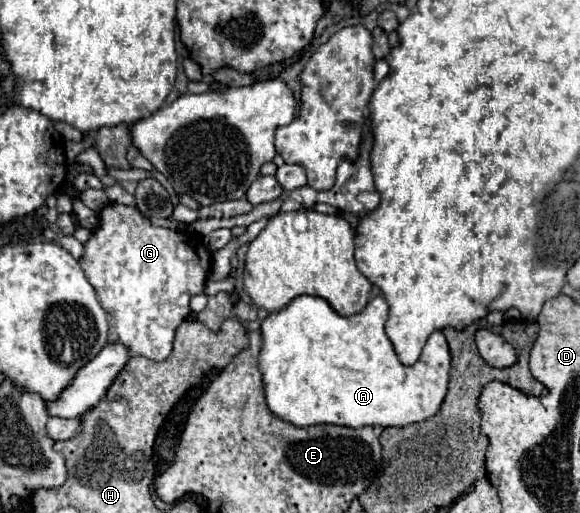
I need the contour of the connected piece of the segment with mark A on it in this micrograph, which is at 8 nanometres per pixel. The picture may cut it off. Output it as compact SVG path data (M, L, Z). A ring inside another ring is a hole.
M310 294L296 296L282 310L268 314L260 324L262 348L258 356L258 368L262 372L268 410L284 422L296 426L338 424L348 428L408 426L434 416L440 410L440 404L448 390L448 342L444 340L442 332L434 332L428 338L418 362L414 366L404 366L400 364L392 342L384 332L386 320L388 304L382 296L372 298L362 312L352 316L338 314L328 300Z

